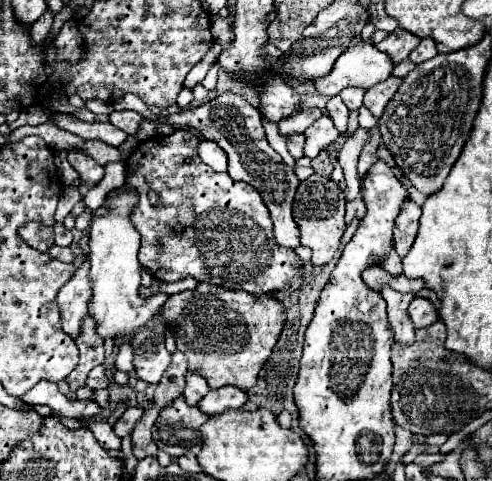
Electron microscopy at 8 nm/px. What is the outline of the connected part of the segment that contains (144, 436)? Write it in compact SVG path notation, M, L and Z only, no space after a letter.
M150 400L150 406L144 410L142 418L136 422L134 432L132 432L132 452L136 458L146 458L146 456L156 456L158 448L152 440L152 424L158 418L158 408L154 408L154 400Z

